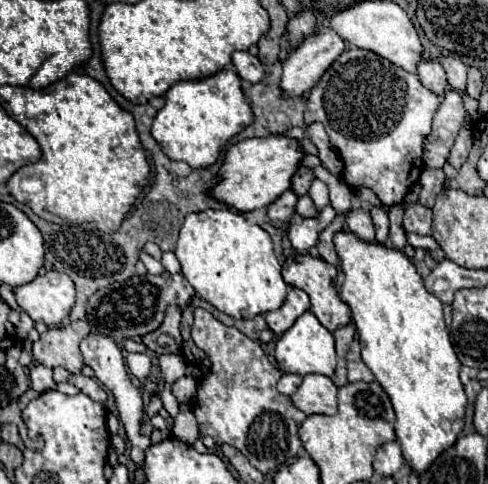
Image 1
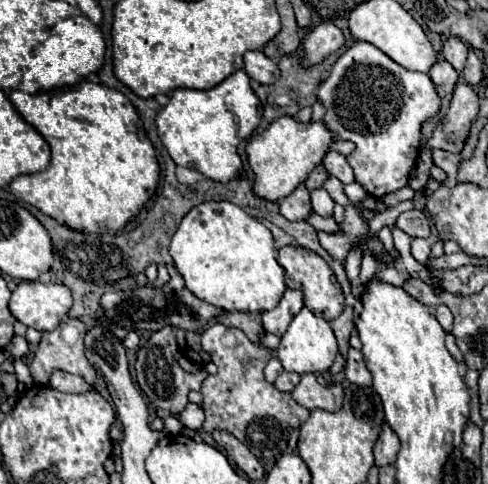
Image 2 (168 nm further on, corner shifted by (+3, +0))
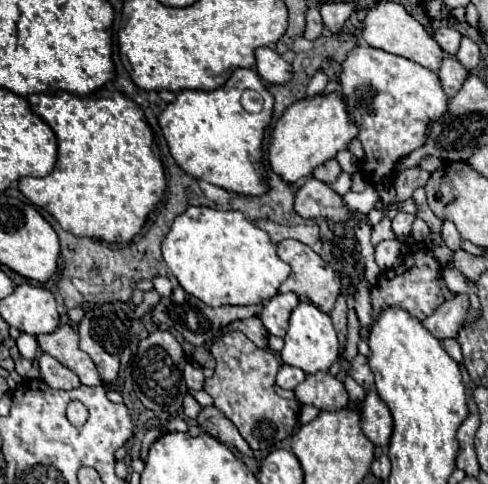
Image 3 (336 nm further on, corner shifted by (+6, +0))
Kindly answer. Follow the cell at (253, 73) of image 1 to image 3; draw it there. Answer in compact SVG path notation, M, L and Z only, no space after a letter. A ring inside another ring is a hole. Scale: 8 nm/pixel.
M271 47L255 49L255 71L267 83L285 83L291 79L293 69Z

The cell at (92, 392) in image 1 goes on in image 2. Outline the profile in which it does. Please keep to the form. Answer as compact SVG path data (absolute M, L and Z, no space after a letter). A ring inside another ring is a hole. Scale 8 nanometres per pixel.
M54 371L50 375L50 387L64 391L64 393L82 393L82 391L90 389L82 377L66 373L66 371Z

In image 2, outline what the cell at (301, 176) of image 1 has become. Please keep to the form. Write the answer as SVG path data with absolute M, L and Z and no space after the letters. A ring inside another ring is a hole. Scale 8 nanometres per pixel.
M318 165L318 167L310 173L310 177L306 179L304 185L306 185L310 191L312 191L312 189L320 189L328 177L330 177L330 173L324 169L324 165Z

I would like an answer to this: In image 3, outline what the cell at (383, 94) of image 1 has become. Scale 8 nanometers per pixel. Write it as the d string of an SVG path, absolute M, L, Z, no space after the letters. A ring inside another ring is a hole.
M359 45L345 57L337 81L341 85L345 109L351 121L359 127L357 139L365 151L359 169L367 181L389 185L397 163L423 147L427 127L447 111L447 97L439 77L405 57Z

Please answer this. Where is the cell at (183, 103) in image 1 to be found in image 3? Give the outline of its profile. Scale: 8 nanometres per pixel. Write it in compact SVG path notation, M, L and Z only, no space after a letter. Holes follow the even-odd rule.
M235 69L229 81L215 91L179 91L177 99L159 115L159 125L175 163L185 173L239 195L261 195L267 191L261 143L271 113L273 97L263 87L259 75L253 69ZM245 89L253 89L263 97L261 113L247 113L241 107L239 99Z

